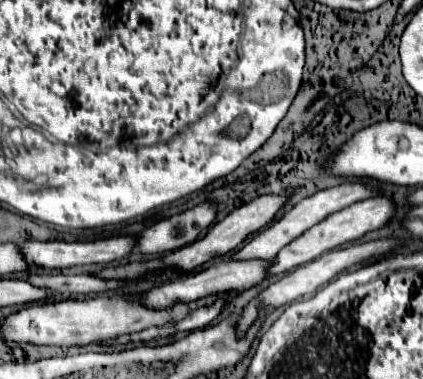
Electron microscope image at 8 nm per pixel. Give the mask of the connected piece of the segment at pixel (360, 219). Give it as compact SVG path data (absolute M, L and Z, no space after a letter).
M371 197L371 199L363 199L359 203L353 203L333 215L329 215L327 219L323 219L321 223L313 225L311 229L307 229L307 233L301 233L301 237L293 239L287 247L283 247L275 259L271 261L271 265L267 267L267 277L273 277L273 275L281 275L285 271L291 271L295 267L301 267L303 263L309 263L311 259L317 259L319 255L347 243L347 241L353 241L353 239L359 239L363 237L365 233L369 231L375 231L379 227L383 227L395 213L395 205L385 199L385 197Z

